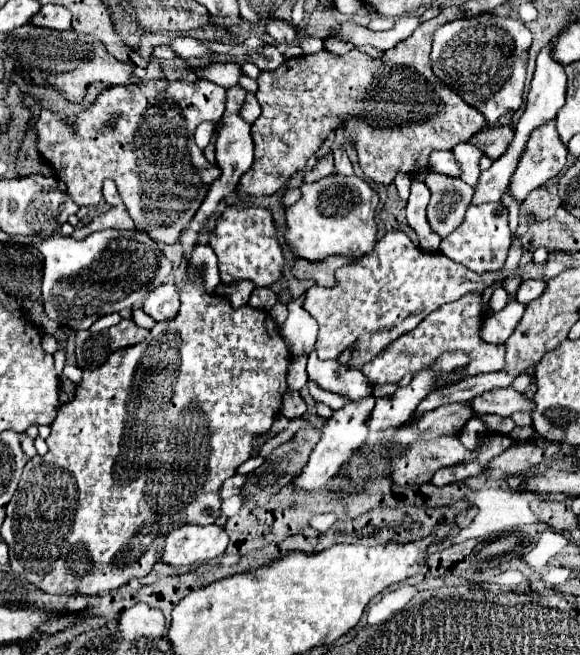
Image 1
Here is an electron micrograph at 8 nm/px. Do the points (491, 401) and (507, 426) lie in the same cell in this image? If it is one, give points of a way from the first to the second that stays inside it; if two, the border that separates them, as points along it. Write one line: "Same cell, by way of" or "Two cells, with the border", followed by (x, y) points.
Two cells, with the border (479, 417), (481, 417), (481, 415), (486, 414), (498, 414), (498, 416), (511, 417)

